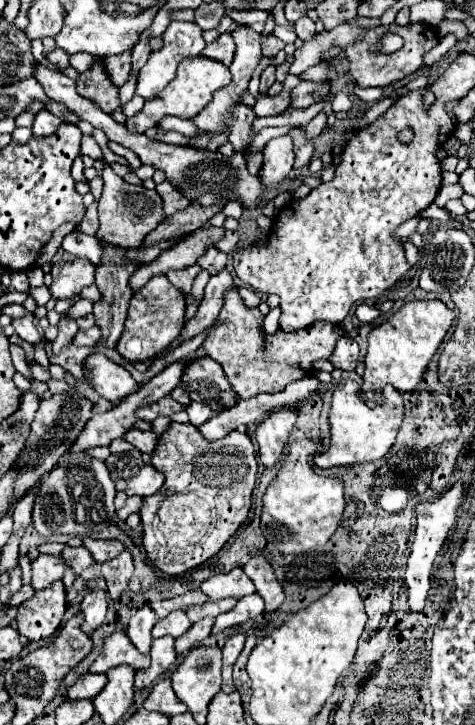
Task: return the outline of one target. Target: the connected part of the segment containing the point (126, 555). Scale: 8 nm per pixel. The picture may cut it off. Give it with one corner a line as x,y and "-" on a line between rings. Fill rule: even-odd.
124,550
114,560
100,562
100,564
94,564
94,566
86,568
82,572
82,578
84,580
94,580
96,576
104,576
106,590
108,590
110,598
120,598
122,592
124,592
124,588
128,586
128,580
132,576
132,572
134,572
132,554
128,550

